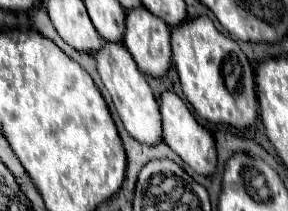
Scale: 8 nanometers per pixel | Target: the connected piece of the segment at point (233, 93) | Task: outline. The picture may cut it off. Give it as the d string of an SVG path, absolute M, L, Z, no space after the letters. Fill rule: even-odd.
M210 17L188 19L172 29L172 57L178 71L182 91L186 101L194 107L200 119L218 125L230 125L236 129L250 127L258 117L258 101L254 89L254 71L242 53L240 45L230 37L222 35ZM230 61L230 83L232 89L224 85L224 65Z

